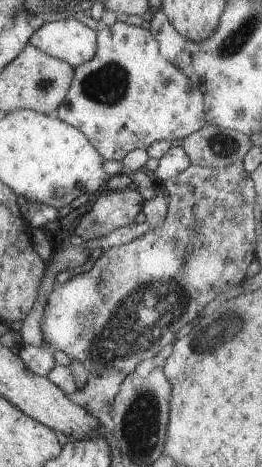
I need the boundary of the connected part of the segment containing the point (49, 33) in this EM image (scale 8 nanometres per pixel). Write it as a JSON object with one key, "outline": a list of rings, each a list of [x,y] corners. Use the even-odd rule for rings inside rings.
{"outline":[[[75,17],[43,24],[29,40],[34,48],[39,48],[59,60],[79,67],[95,56],[97,50],[96,31],[85,26]]]}

